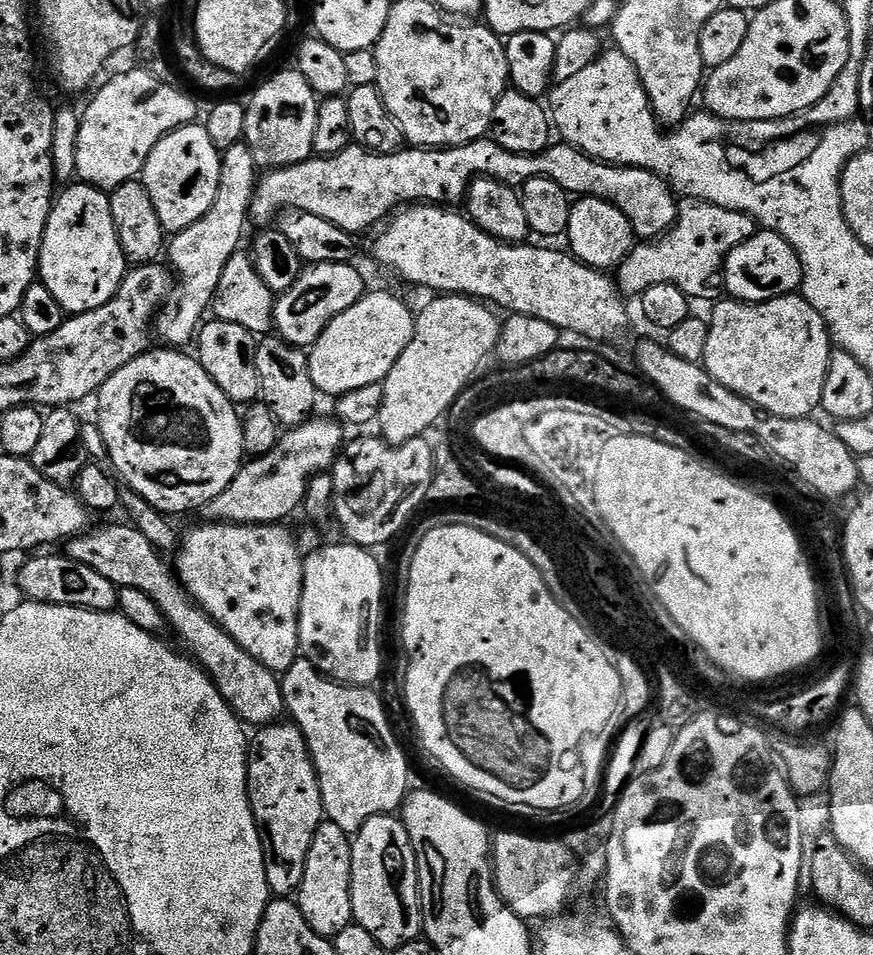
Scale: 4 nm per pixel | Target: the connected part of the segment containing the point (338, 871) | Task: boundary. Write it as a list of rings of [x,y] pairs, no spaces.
[[[325,822],[318,826],[298,893],[300,912],[319,936],[335,938],[352,919],[352,840],[342,826]]]

